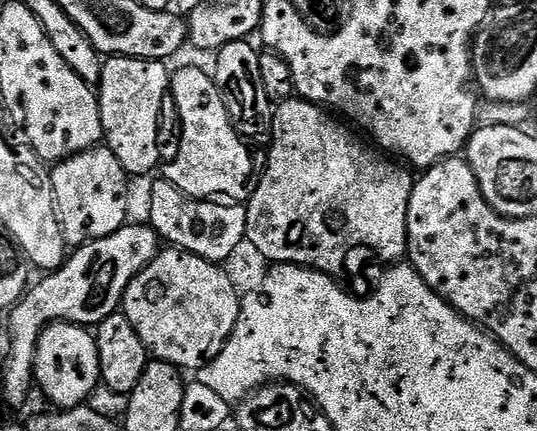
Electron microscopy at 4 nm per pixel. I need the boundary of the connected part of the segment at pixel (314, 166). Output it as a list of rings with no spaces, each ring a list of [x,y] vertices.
[[[290,99],[276,106],[269,162],[265,165],[265,174],[257,190],[255,185],[248,194],[245,228],[248,241],[266,256],[269,263],[303,265],[318,269],[328,277],[342,279],[357,277],[367,272],[372,265],[392,266],[406,256],[409,248],[407,207],[413,190],[414,174],[396,160],[380,152],[377,154],[364,149],[353,138],[354,130],[348,124],[345,126],[340,123],[345,124],[332,112],[312,101]]]

